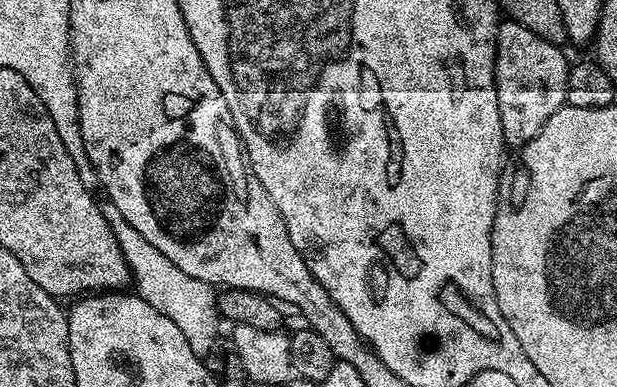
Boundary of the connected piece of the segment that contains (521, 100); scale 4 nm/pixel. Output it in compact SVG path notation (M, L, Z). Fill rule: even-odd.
M508 18L502 19L497 26L497 53L495 54L495 90L499 98L499 118L503 122L503 134L507 138L521 136L528 138L539 134L539 130L555 114L555 110L565 107L567 94L567 74L570 61L565 61L562 49L556 44L539 38L539 34L531 34L527 26Z

